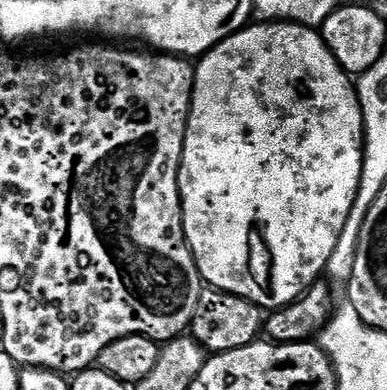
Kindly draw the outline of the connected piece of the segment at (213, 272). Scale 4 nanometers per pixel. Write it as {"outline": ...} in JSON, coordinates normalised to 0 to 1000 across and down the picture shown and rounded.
{"outline":[[[729,56],[661,64],[672,67],[643,62],[574,103],[504,162],[506,213],[496,218],[496,274],[465,413],[465,521],[475,546],[475,603],[519,715],[545,741],[625,759],[700,800],[762,774],[848,690],[848,669],[863,656],[863,636],[873,636],[873,605],[884,605],[884,585],[894,585],[894,562],[904,556],[904,533],[915,533],[915,503],[925,503],[925,472],[935,462],[941,300],[912,192],[897,190],[884,164],[873,164],[824,74]]]}

